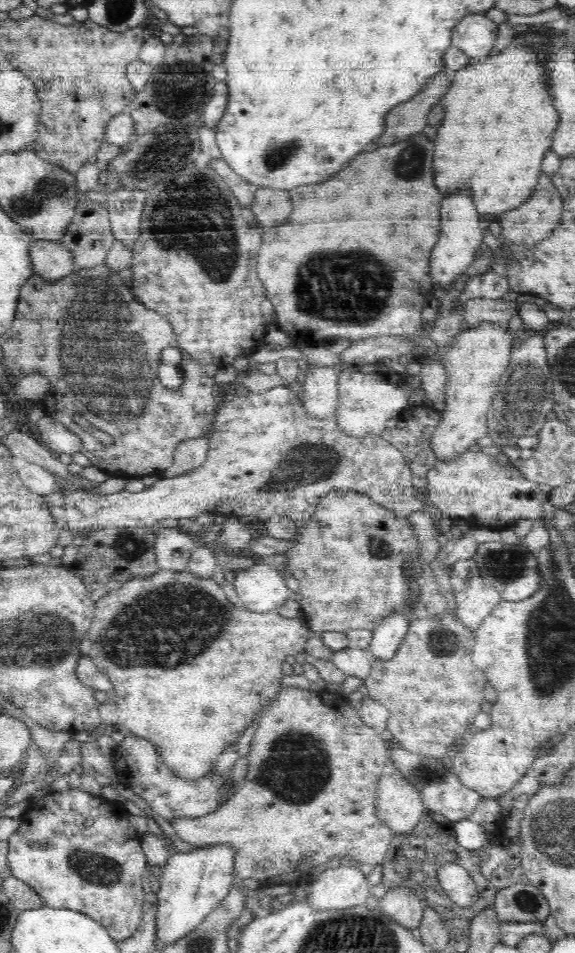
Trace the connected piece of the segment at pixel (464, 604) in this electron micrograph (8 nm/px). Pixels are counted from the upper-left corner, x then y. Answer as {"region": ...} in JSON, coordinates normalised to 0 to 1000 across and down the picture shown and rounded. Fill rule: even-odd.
{"region":[[[824,586],[791,590],[779,599],[781,613],[788,618],[790,631],[793,632],[791,643],[807,656],[826,662],[859,640],[861,636],[866,636],[866,633],[871,632],[870,623],[838,607]]]}

